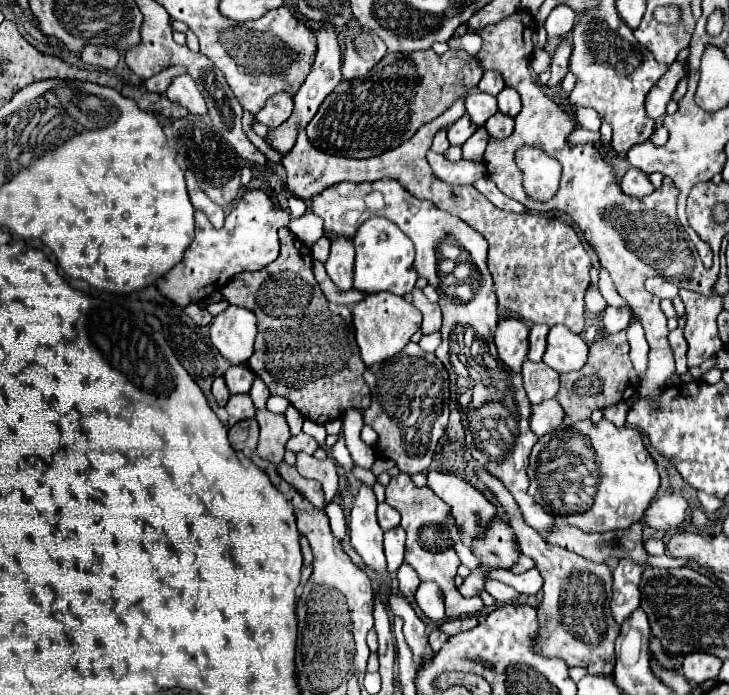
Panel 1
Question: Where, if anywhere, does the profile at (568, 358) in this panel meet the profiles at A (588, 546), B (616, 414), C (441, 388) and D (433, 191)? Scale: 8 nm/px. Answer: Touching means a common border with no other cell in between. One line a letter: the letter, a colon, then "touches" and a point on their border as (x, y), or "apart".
A: apart
B: apart
C: apart
D: touches (567, 327)

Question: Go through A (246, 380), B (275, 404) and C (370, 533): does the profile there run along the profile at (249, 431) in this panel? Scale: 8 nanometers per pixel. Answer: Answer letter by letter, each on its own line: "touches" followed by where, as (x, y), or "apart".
A: apart
B: apart
C: apart

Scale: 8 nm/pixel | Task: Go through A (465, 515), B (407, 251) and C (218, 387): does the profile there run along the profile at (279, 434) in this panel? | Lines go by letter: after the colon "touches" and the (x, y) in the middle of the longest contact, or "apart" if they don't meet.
A: apart
B: apart
C: apart

